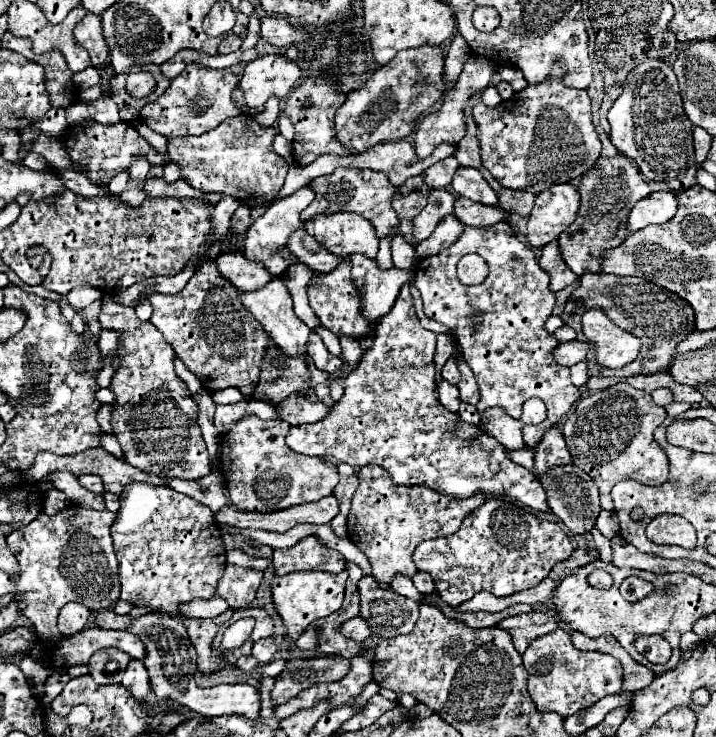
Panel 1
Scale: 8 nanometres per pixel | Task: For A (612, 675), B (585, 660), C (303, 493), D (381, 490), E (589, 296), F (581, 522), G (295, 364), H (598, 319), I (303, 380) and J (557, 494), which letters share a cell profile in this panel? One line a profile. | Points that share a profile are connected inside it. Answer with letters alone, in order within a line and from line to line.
A B
C
D
E
F J
G I
H

